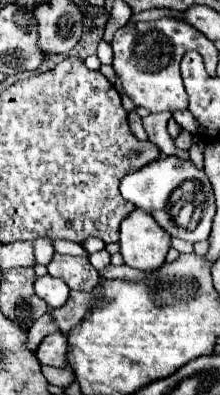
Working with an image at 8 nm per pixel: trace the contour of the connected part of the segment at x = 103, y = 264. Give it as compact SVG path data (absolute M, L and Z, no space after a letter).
M99 250L95 254L89 254L89 262L95 270L103 270L109 266L109 252L107 250Z

